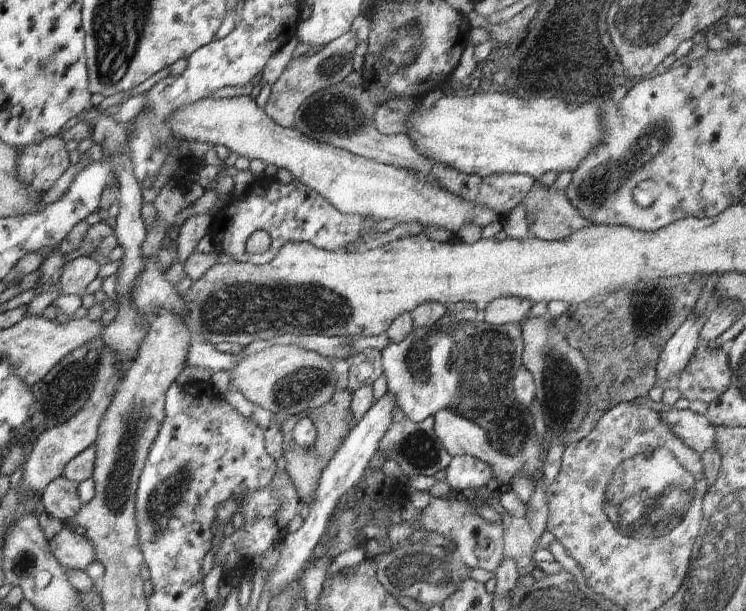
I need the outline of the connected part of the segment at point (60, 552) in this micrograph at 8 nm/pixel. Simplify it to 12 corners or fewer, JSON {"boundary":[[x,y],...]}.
{"boundary":[[65,527],[47,541],[64,568],[96,561],[90,540]]}

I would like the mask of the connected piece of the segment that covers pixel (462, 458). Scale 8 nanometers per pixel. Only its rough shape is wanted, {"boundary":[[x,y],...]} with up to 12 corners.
{"boundary":[[468,454],[455,455],[445,471],[458,495],[494,481],[492,468]]}

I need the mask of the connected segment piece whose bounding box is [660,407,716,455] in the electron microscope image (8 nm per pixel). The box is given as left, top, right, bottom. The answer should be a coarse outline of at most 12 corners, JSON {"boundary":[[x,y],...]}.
{"boundary":[[672,408],[660,412],[672,432],[698,455],[716,449],[706,416]]}

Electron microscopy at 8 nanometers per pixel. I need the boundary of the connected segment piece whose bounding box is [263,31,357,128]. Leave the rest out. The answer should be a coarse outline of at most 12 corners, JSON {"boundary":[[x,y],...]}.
{"boundary":[[356,34],[292,58],[263,109],[279,126],[351,73]]}

